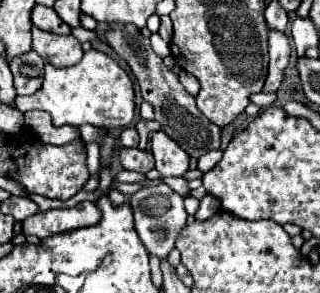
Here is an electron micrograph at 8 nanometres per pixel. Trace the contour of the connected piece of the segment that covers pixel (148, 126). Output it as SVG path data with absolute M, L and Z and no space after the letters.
M140 119L140 121L136 124L136 129L140 138L138 148L141 150L145 150L148 144L150 133L153 130L160 129L160 124L155 120L146 121L144 119Z

